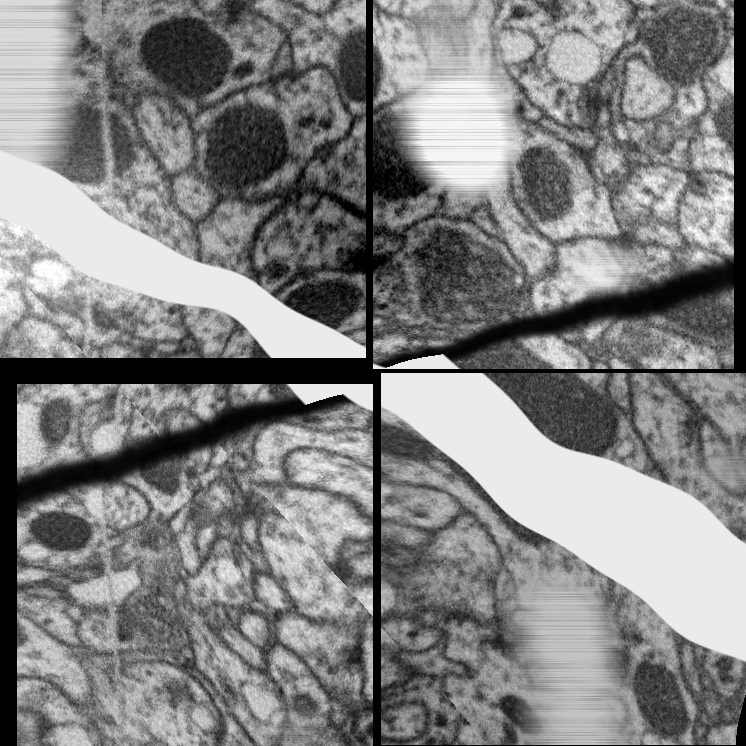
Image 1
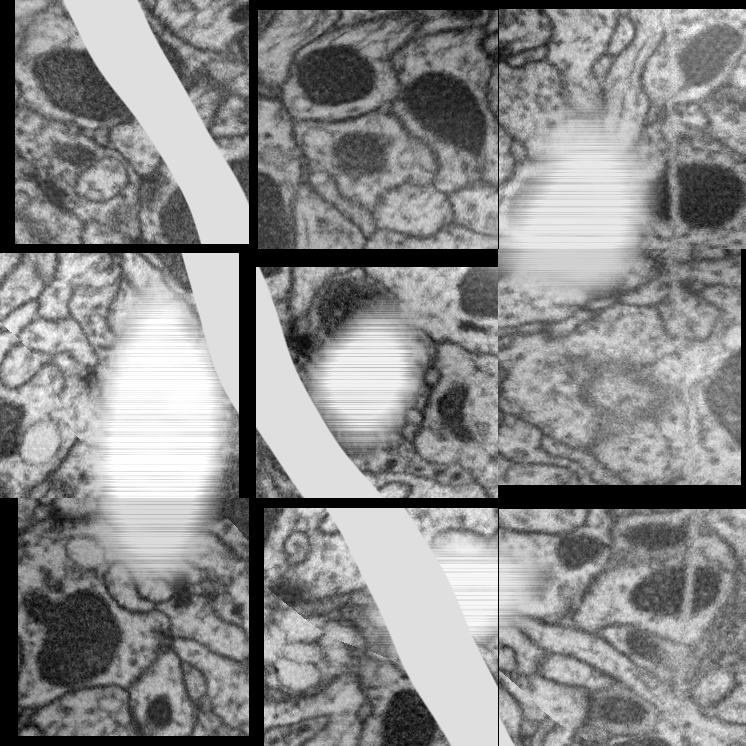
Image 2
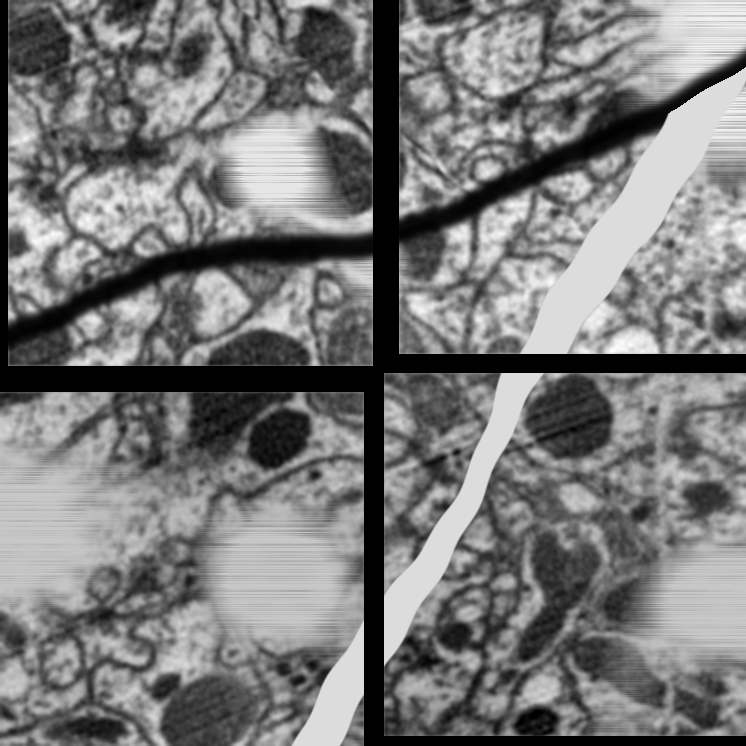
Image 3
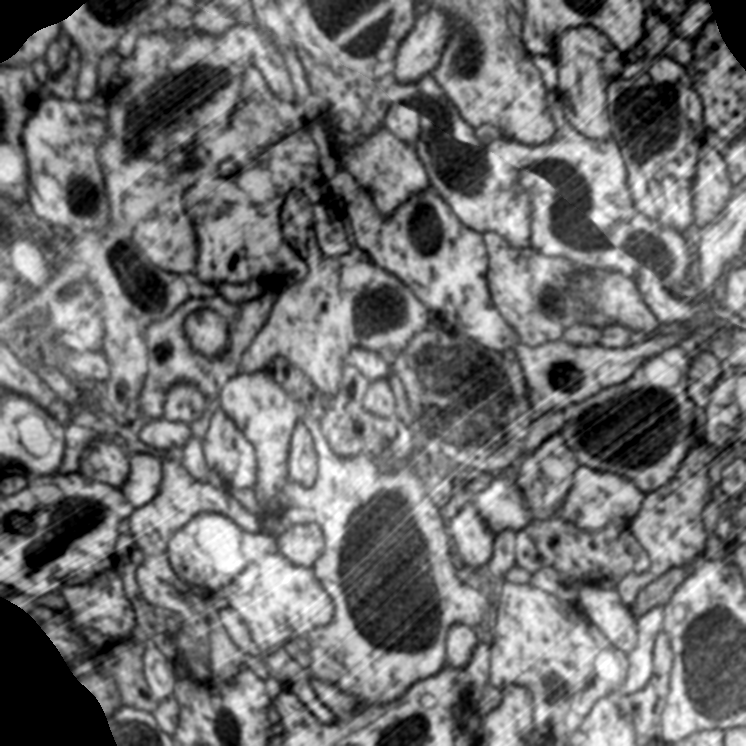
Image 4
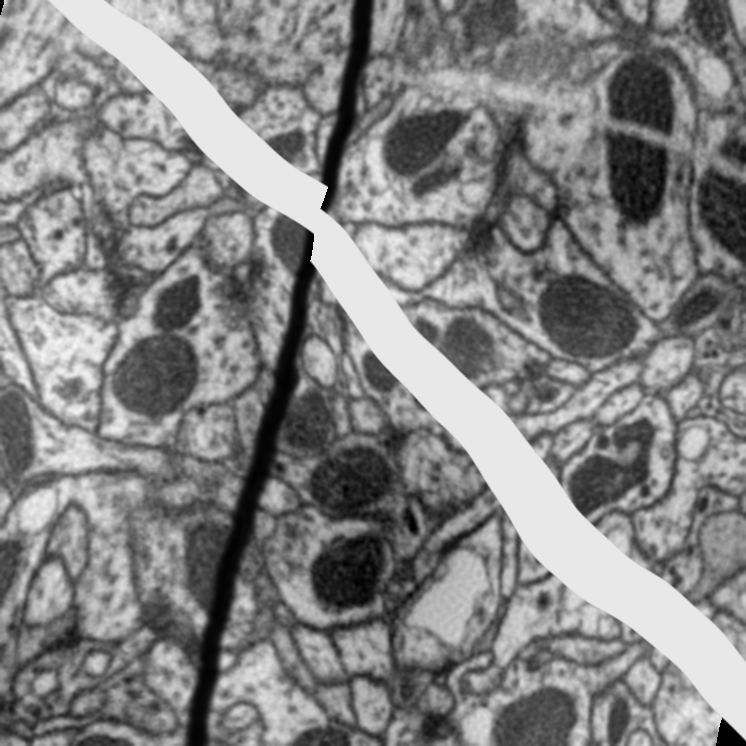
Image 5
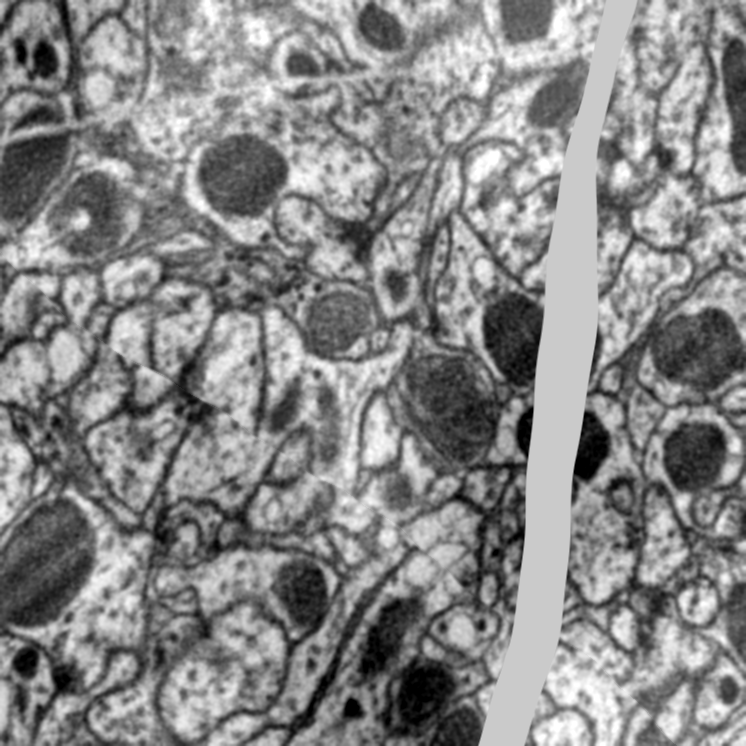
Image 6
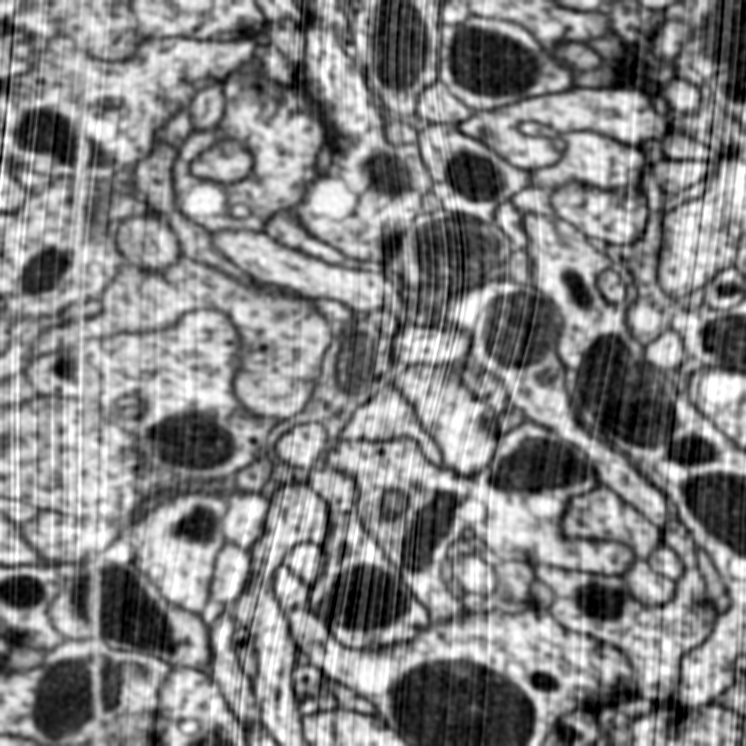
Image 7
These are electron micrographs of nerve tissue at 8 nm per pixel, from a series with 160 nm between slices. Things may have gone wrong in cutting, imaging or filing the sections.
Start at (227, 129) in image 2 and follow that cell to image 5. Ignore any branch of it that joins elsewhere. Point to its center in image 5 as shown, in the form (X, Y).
(68, 538)

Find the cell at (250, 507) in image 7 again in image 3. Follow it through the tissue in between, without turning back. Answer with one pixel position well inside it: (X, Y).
(479, 536)

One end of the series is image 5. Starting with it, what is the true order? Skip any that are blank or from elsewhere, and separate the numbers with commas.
5, 2, 4, 1, 3, 6, 7

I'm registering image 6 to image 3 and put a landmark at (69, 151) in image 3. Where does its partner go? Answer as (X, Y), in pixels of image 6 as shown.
(643, 605)

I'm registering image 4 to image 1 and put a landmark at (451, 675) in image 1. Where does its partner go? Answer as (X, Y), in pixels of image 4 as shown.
(203, 632)

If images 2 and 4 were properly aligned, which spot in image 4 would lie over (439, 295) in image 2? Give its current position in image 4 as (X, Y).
(443, 290)

